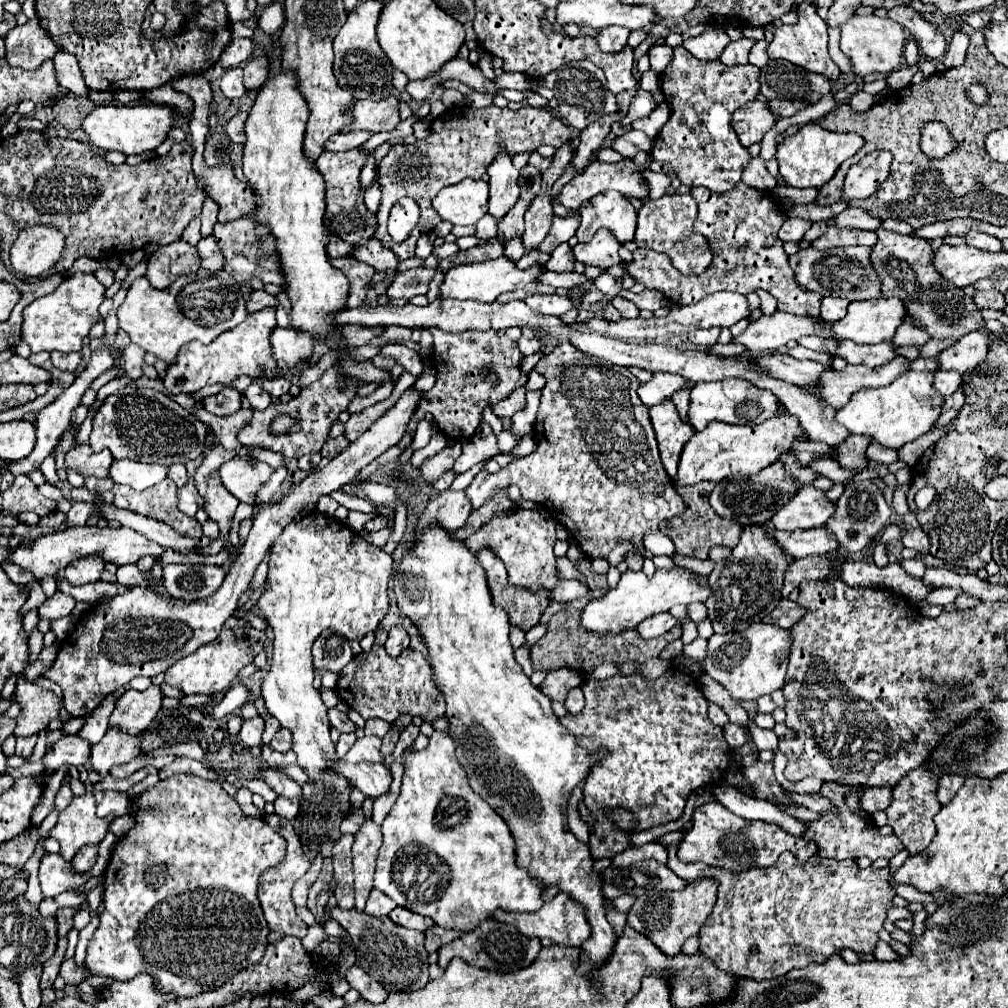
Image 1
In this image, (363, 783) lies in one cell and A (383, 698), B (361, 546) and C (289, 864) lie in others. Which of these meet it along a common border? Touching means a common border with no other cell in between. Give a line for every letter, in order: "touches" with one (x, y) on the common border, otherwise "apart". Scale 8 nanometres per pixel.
A: apart
B: touches (338, 774)
C: apart

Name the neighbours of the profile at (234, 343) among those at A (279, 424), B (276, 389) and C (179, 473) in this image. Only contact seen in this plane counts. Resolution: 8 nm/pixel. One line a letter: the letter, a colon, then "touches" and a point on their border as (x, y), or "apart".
A: apart
B: touches (268, 377)
C: apart

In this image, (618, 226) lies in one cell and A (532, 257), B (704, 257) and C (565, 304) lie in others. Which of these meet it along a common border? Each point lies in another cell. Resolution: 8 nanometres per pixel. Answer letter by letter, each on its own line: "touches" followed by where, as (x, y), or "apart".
A: apart
B: touches (636, 225)
C: apart

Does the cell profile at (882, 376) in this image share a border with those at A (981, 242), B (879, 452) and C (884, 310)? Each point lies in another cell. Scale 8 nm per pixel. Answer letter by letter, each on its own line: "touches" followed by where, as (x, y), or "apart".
A: apart
B: apart
C: apart

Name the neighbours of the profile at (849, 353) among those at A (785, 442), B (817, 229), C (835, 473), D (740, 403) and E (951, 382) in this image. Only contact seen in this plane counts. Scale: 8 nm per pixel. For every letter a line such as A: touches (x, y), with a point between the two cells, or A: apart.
A: apart
B: apart
C: apart
D: apart
E: apart

